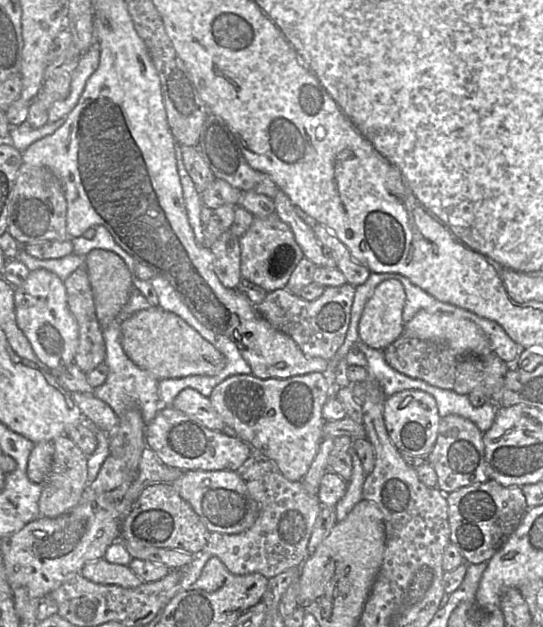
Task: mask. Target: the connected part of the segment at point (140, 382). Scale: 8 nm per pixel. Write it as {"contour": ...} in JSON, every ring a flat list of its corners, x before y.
{"contour":[[133,287,128,301,122,307,119,314,108,326,103,327,102,332,106,347,104,363,107,365,109,372,106,381,101,386,94,389,93,392,97,398,107,403,118,417,122,416,131,408,138,408,145,425,151,423,162,408,158,395,159,380,135,365,127,357,121,344,121,324,132,314,150,308,153,308,153,306,139,290]]}

